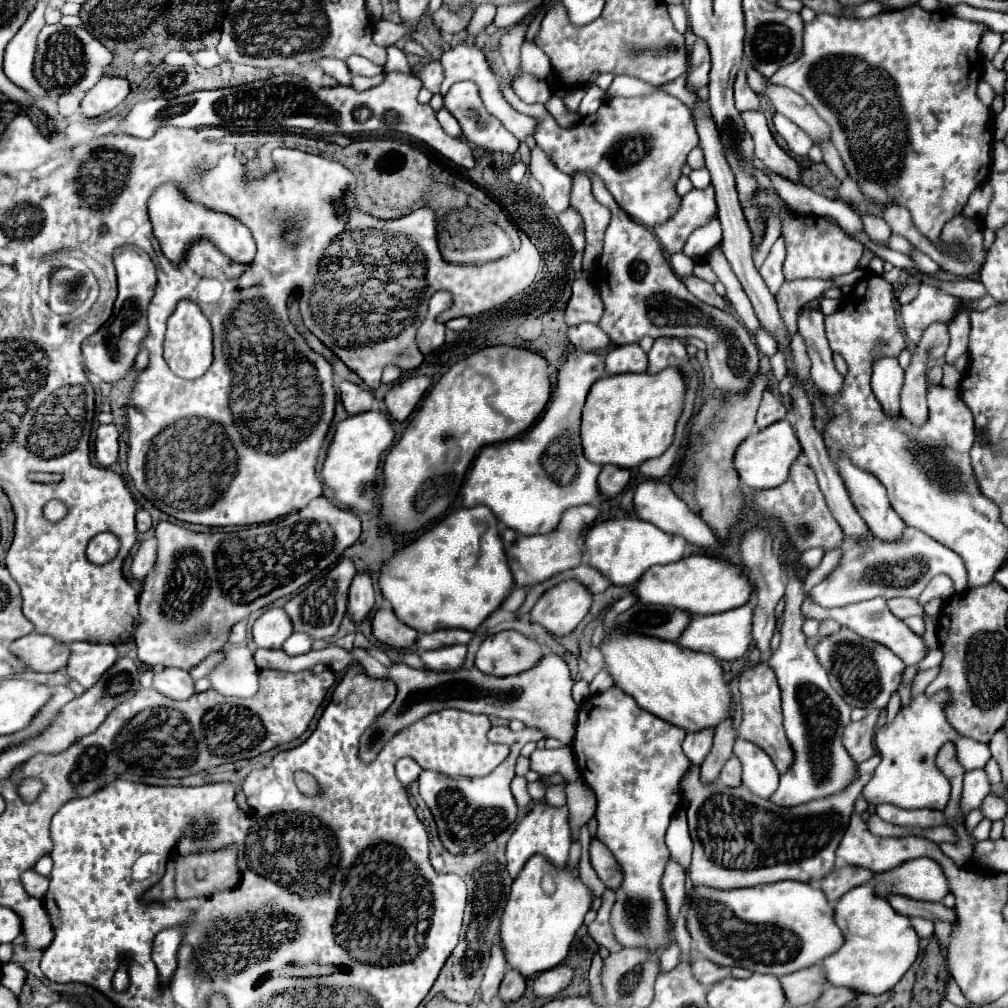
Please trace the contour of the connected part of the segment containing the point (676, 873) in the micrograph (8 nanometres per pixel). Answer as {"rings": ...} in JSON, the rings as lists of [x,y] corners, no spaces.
{"rings":[[[671,859],[665,875],[661,879],[661,889],[665,895],[665,903],[667,903],[667,913],[669,913],[669,923],[673,925],[675,915],[679,913],[679,907],[685,899],[685,873],[683,869]]]}

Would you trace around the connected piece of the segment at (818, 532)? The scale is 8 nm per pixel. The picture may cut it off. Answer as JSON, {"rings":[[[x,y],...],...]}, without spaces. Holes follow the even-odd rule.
{"rings":[[[803,452],[800,453],[795,463],[793,463],[789,479],[783,485],[775,487],[775,489],[757,491],[753,495],[753,503],[755,503],[755,511],[757,513],[761,513],[765,517],[779,519],[783,523],[783,527],[789,533],[791,543],[799,551],[807,551],[811,547],[823,547],[825,551],[831,551],[843,539],[843,531],[841,531],[839,523],[833,519],[833,515],[831,515],[831,511],[829,511],[829,507],[827,507],[827,503],[823,499],[823,493],[821,493],[821,489],[817,485],[815,471],[807,465],[807,457],[805,457]],[[801,527],[809,529],[809,537],[807,539],[803,539]]]}

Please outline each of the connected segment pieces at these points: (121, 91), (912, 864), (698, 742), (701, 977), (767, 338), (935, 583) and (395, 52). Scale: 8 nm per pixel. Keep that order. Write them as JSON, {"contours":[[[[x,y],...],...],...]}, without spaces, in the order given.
{"contours":[[[[101,77],[101,81],[81,101],[81,111],[87,117],[99,117],[113,111],[129,95],[129,81],[121,77]]],[[[921,857],[877,875],[875,891],[877,895],[897,893],[917,901],[941,901],[949,893],[949,883],[939,863]]],[[[713,729],[711,731],[697,731],[697,733],[687,733],[683,741],[683,751],[691,759],[693,765],[701,765],[707,753],[711,751],[713,745]]],[[[697,959],[697,961],[693,961],[691,967],[693,967],[695,979],[699,983],[707,985],[707,987],[711,987],[717,981],[721,981],[721,979],[725,979],[725,977],[731,975],[731,969],[729,967],[719,967],[717,963],[711,963],[709,959]]],[[[761,327],[759,329],[759,333],[755,335],[755,343],[757,343],[757,347],[759,347],[759,351],[761,353],[765,353],[767,357],[773,357],[775,355],[775,351],[777,351],[777,345],[773,343],[775,339],[771,339],[771,335]]],[[[937,575],[935,579],[931,579],[931,583],[925,587],[925,591],[919,595],[917,601],[919,601],[919,605],[925,605],[925,603],[929,603],[935,597],[949,599],[953,593],[955,593],[953,581],[947,575]]],[[[387,47],[387,53],[389,53],[389,59],[385,63],[385,71],[411,71],[409,63],[407,63],[407,57],[401,49],[397,47]]]]}

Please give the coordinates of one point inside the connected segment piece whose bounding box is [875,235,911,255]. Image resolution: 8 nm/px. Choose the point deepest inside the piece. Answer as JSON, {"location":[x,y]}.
{"location":[897,243]}

